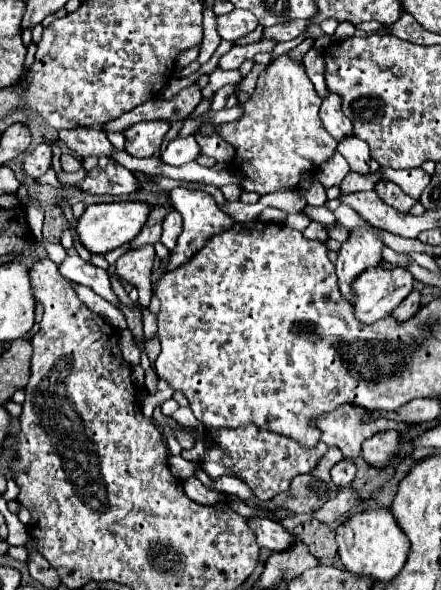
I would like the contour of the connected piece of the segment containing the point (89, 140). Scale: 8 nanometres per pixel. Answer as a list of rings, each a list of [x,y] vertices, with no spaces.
[[[74,127],[74,129],[60,129],[58,139],[66,143],[68,149],[72,149],[78,157],[110,157],[112,145],[104,131],[92,129],[92,127]]]

